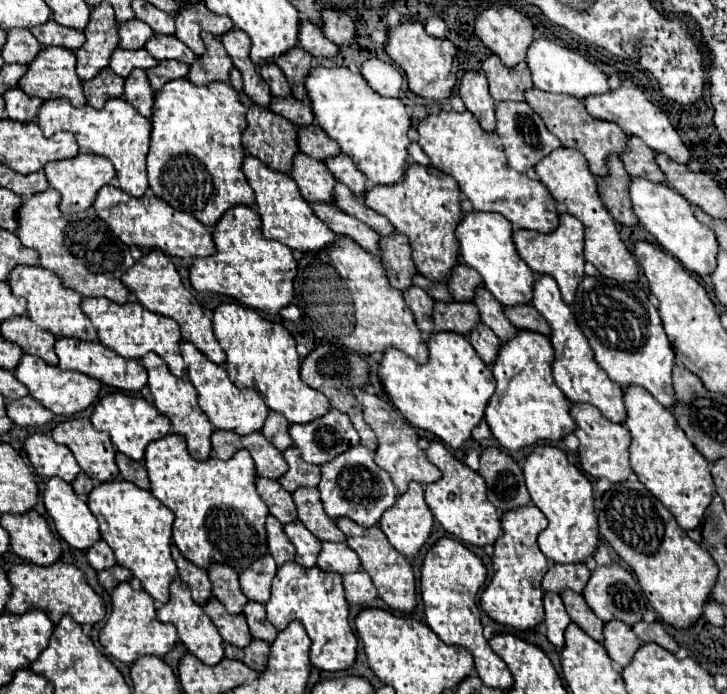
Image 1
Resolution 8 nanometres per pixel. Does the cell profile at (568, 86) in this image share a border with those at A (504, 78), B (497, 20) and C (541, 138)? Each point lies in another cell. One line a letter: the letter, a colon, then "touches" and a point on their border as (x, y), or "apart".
A: touches (530, 72)
B: touches (527, 48)
C: apart

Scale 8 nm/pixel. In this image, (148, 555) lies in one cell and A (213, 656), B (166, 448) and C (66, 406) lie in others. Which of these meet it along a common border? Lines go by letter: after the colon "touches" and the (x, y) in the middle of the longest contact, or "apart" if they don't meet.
A: touches (168, 589)
B: touches (166, 508)
C: apart

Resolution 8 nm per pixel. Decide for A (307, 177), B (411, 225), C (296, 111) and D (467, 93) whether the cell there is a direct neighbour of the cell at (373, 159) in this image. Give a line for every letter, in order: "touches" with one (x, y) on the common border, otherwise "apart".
A: apart
B: touches (392, 183)
C: touches (312, 110)
D: apart

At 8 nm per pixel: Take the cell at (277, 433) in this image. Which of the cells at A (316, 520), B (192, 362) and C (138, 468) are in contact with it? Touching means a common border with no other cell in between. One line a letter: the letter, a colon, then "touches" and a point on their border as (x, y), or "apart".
A: apart
B: touches (264, 421)
C: apart

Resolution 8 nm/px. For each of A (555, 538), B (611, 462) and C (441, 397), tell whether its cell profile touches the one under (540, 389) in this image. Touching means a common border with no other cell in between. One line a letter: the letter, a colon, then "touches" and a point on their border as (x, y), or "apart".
A: touches (542, 443)
B: touches (572, 417)
C: touches (492, 393)

